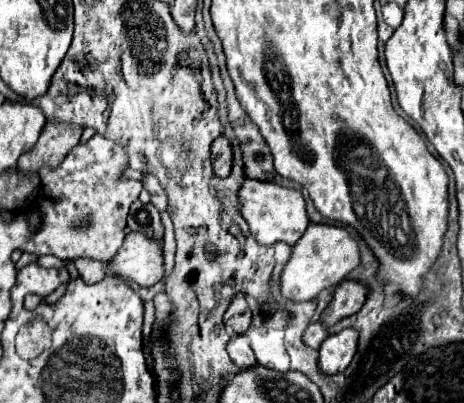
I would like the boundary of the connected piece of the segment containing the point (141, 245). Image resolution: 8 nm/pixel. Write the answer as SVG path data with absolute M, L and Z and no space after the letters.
M130 232L126 234L120 252L116 254L116 260L106 264L106 268L108 274L144 288L162 280L162 264L162 246L140 232Z

